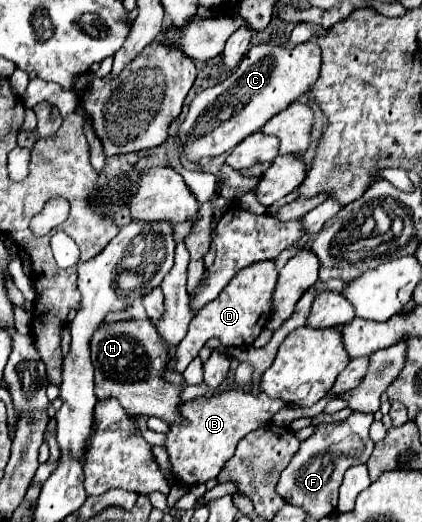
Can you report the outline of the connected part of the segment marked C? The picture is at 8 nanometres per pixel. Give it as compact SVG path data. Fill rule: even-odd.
M315 41L295 47L277 43L253 45L239 67L225 81L201 91L193 99L187 117L177 131L183 155L191 163L199 163L201 159L217 157L239 145L247 135L259 131L273 115L309 91L319 77L319 63L321 49Z

